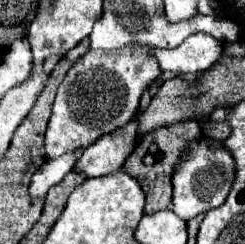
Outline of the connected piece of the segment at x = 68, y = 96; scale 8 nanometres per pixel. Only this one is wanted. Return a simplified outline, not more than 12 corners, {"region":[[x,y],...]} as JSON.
{"region":[[149,48],[89,50],[59,86],[47,160],[133,120]]}

